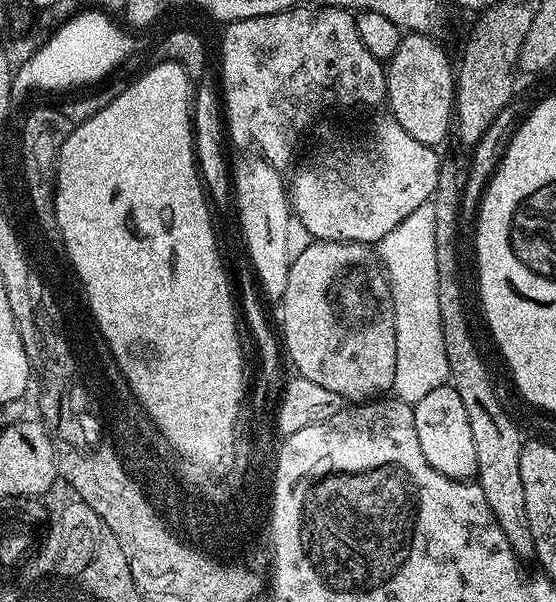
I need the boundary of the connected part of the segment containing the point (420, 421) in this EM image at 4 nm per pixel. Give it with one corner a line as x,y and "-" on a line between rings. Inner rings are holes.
444,384
433,388
429,396
421,396
421,400
414,403
415,423
417,424
417,441
421,443
421,453
425,460
437,472
450,478
471,480
477,475
477,448
473,448
473,428
469,428
469,416
465,416
465,404
461,404
461,396
457,396
454,386

